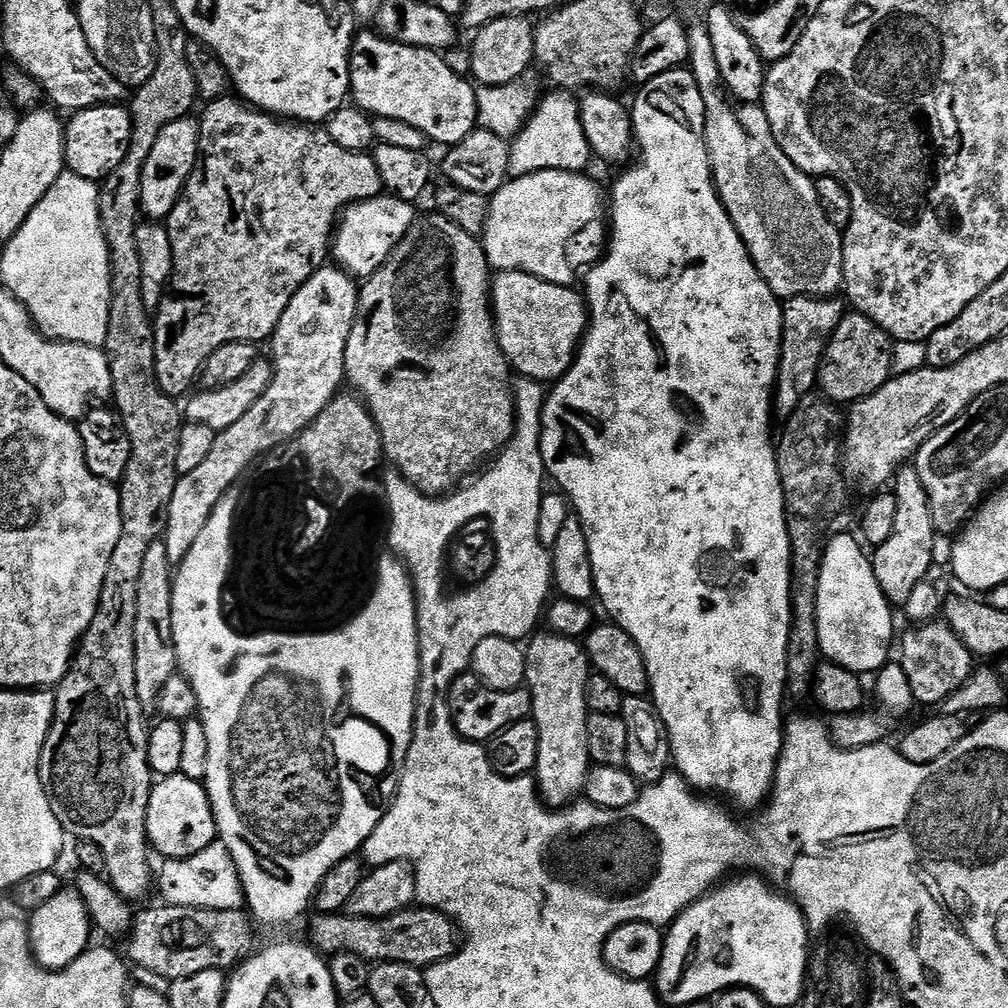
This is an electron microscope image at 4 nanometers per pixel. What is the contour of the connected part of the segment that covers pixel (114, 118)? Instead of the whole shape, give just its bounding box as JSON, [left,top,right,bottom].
[64,103,132,182]

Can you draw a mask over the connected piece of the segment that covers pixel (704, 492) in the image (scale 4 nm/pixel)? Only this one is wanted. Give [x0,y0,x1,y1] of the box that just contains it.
[540,67,792,809]

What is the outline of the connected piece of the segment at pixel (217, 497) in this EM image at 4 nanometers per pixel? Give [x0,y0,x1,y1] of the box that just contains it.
[162,266,360,566]

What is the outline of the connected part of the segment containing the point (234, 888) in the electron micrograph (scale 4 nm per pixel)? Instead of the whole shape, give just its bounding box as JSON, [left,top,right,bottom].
[158,843,244,910]

